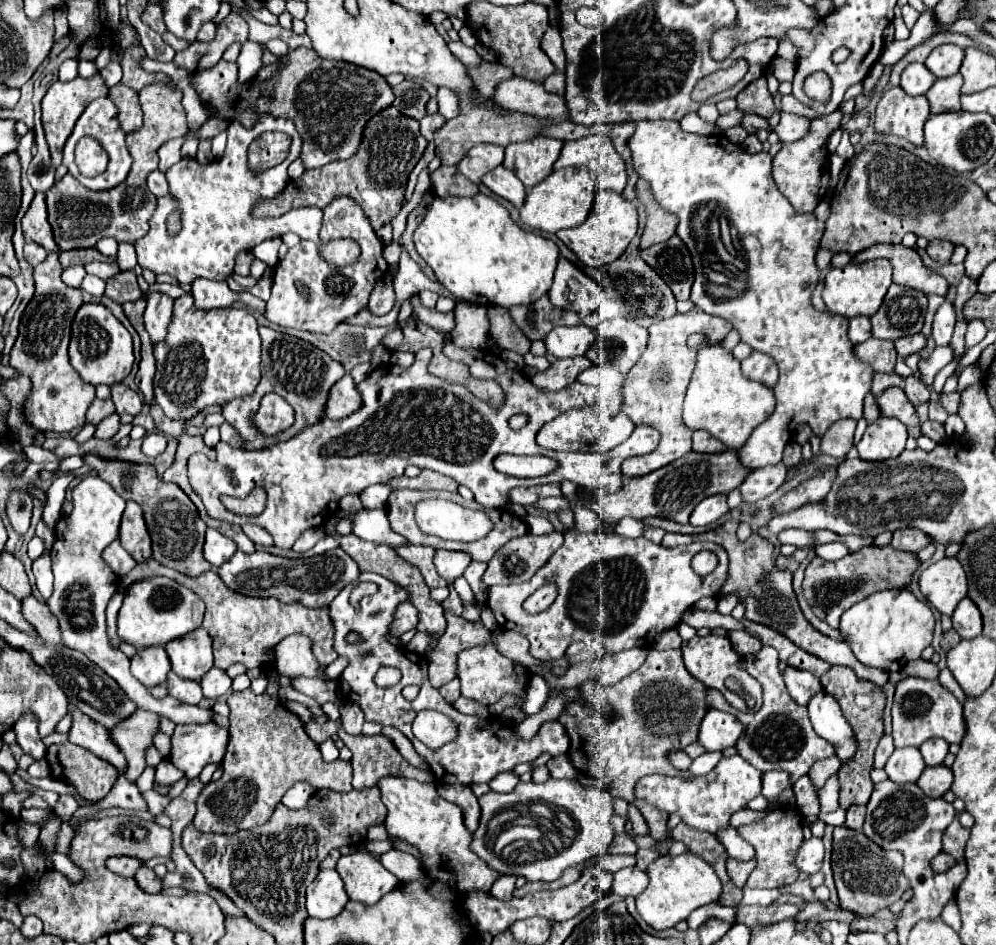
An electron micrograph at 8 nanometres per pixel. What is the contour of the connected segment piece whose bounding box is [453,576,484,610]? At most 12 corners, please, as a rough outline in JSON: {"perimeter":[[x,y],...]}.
{"perimeter":[[458,577],[453,585],[462,604],[476,603],[484,605],[476,601],[468,581]]}

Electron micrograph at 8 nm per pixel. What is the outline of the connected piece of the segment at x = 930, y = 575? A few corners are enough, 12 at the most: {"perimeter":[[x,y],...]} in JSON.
{"perimeter":[[956,557],[932,563],[920,575],[922,595],[952,615],[968,593]]}

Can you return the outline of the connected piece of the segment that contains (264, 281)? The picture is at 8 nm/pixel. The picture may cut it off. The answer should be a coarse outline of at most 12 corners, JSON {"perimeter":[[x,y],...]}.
{"perimeter":[[274,271],[250,289],[252,295],[268,301],[274,281]]}

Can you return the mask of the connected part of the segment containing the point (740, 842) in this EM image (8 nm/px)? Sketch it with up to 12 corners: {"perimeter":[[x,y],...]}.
{"perimeter":[[726,829],[718,839],[728,847],[728,855],[750,861],[756,851],[736,829]]}

